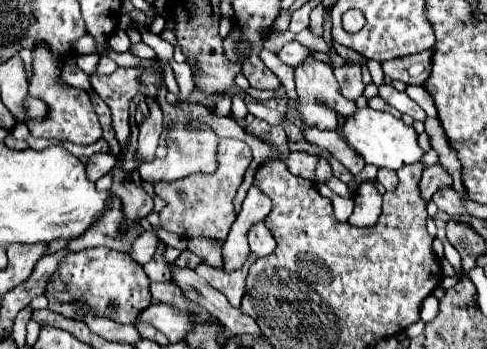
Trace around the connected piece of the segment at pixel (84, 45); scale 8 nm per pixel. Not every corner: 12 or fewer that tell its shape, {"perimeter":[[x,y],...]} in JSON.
{"perimeter":[[85,35],[73,45],[77,55],[97,51],[97,43],[91,35]]}

